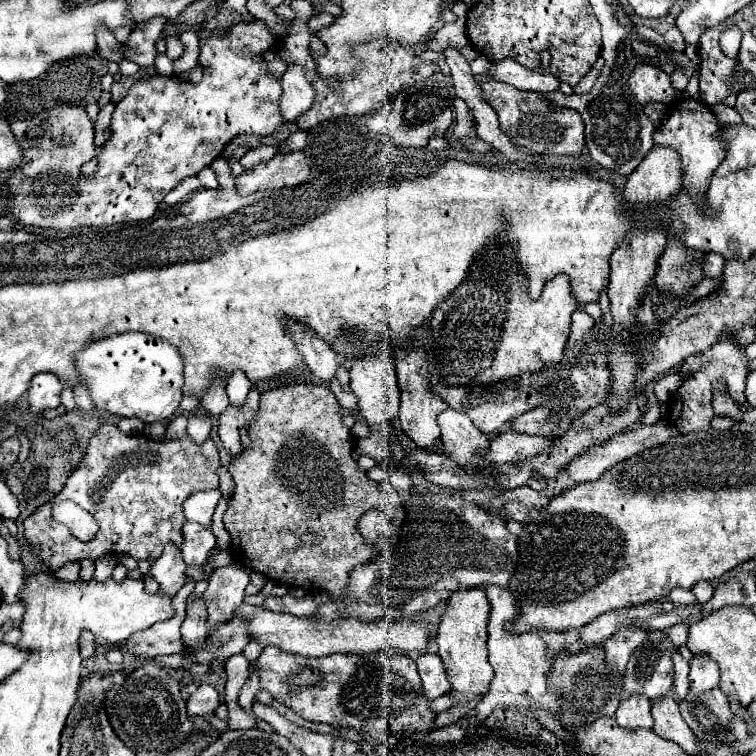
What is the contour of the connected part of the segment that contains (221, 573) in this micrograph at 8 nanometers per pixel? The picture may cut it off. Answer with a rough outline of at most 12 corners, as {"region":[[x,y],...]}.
{"region":[[248,567],[210,573],[202,595],[210,629],[232,619],[250,583]]}

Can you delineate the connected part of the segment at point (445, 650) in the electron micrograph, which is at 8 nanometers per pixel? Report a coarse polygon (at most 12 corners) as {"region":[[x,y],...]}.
{"region":[[488,597],[448,599],[436,643],[454,705],[484,695]]}

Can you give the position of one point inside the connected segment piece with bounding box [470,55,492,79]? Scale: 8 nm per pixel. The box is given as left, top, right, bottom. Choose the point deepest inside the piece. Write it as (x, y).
(479, 65)

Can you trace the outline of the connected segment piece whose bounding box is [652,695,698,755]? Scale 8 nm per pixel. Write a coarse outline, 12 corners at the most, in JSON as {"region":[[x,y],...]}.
{"region":[[672,695],[652,703],[656,735],[696,755],[694,733]]}

